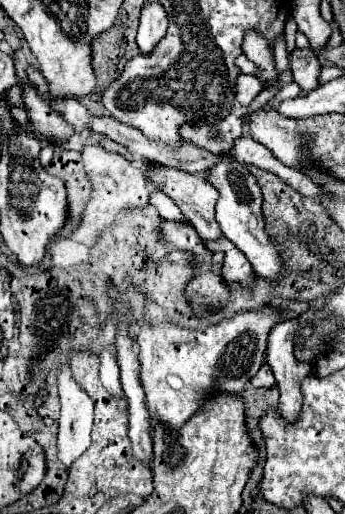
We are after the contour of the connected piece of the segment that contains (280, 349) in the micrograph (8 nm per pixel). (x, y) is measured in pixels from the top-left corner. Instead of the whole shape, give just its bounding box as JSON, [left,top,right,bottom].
[267,321,311,423]

